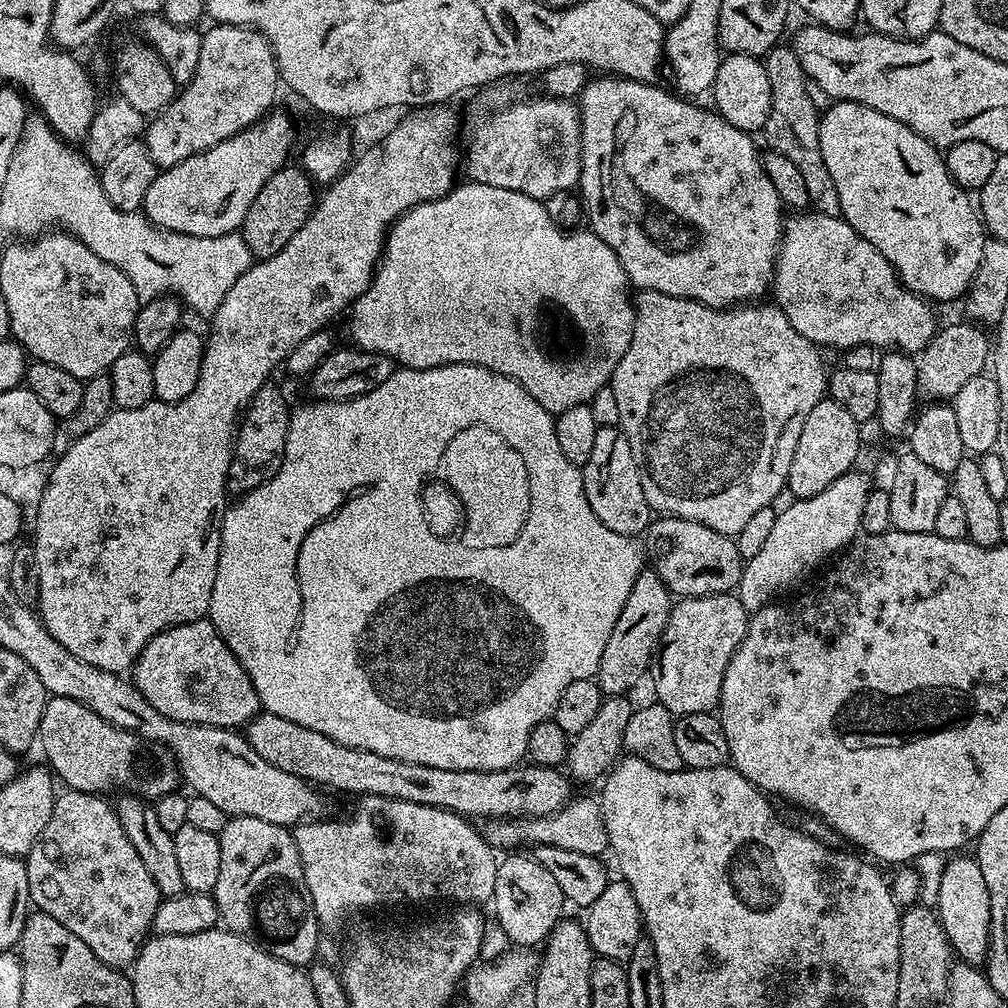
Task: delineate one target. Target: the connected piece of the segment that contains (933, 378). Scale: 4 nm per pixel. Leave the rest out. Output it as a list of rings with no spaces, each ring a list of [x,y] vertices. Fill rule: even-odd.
[[[979,323],[948,324],[939,329],[923,352],[919,353],[917,382],[919,391],[936,402],[951,401],[953,396],[970,382],[970,378],[981,375],[990,364],[990,336]]]

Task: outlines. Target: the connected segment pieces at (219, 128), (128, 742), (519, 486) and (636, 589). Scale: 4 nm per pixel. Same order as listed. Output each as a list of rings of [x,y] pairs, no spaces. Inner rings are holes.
[[[216,24],[202,35],[202,54],[198,54],[198,70],[194,70],[194,78],[190,78],[190,82],[177,91],[176,97],[161,112],[147,121],[142,142],[157,169],[172,168],[194,154],[218,146],[218,142],[246,130],[263,118],[275,105],[272,103],[276,100],[276,84],[278,88],[280,83],[276,55],[261,32],[237,24]]]
[[[49,696],[46,710],[42,710],[38,748],[44,751],[44,756],[48,759],[47,767],[54,773],[55,779],[65,789],[74,792],[109,794],[108,792],[117,791],[116,793],[138,796],[145,802],[155,802],[166,794],[177,791],[182,784],[180,768],[169,748],[154,740],[142,738],[136,732],[106,722],[98,714],[94,714],[94,710],[82,706],[82,702],[74,698]]]
[[[481,424],[462,430],[443,450],[436,474],[462,506],[464,534],[459,543],[468,549],[489,549],[517,540],[529,517],[531,476],[522,456],[500,432]]]
[[[641,570],[630,590],[630,598],[626,598],[626,606],[622,606],[622,614],[618,614],[618,622],[614,622],[606,650],[602,650],[598,683],[605,696],[631,693],[631,688],[643,678],[644,671],[653,667],[673,603],[674,597],[659,574],[655,570]]]

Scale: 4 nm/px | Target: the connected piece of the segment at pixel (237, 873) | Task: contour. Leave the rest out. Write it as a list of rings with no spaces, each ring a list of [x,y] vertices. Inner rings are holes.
[[[249,816],[231,817],[218,835],[222,863],[214,895],[219,923],[282,962],[311,965],[317,959],[322,929],[302,874],[295,835],[285,825]]]

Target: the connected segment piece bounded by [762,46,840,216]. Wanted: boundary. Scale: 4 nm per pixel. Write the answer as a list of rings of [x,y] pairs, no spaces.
[[[777,46],[771,48],[763,57],[764,69],[770,78],[770,118],[766,118],[763,135],[768,135],[768,148],[790,158],[795,168],[799,169],[809,195],[810,205],[815,211],[827,216],[840,216],[838,190],[834,190],[834,178],[822,162],[820,145],[820,117],[816,104],[808,93],[810,81],[802,70],[802,62],[792,53],[791,47]]]

